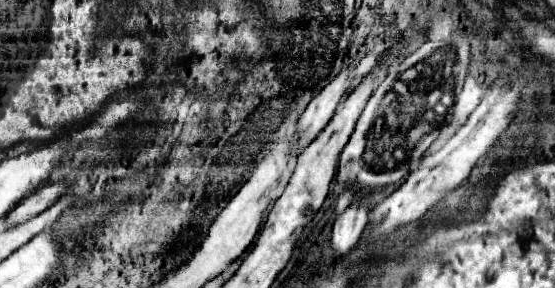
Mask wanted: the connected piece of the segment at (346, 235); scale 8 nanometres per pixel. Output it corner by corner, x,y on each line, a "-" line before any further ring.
355,201
337,217
331,235
331,247
335,251
335,257
345,257
359,243
359,237
367,223
367,213
367,205
363,201

